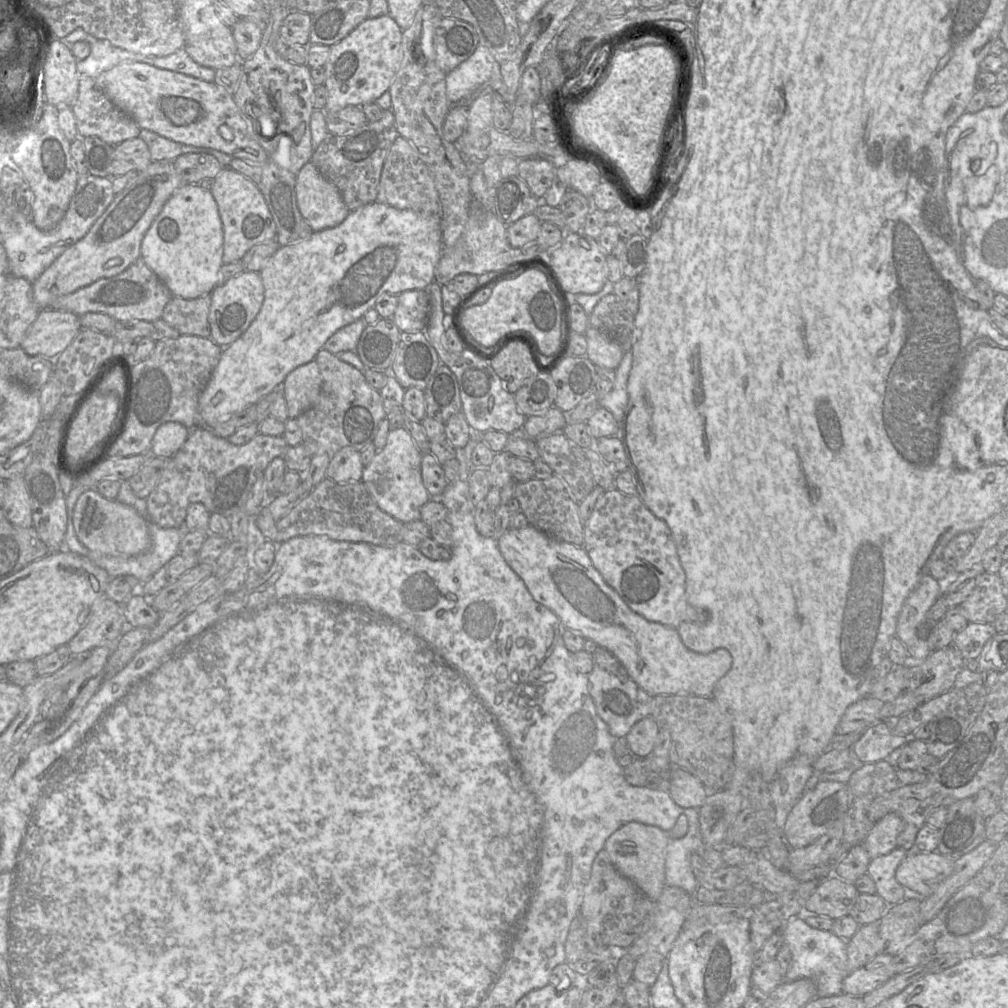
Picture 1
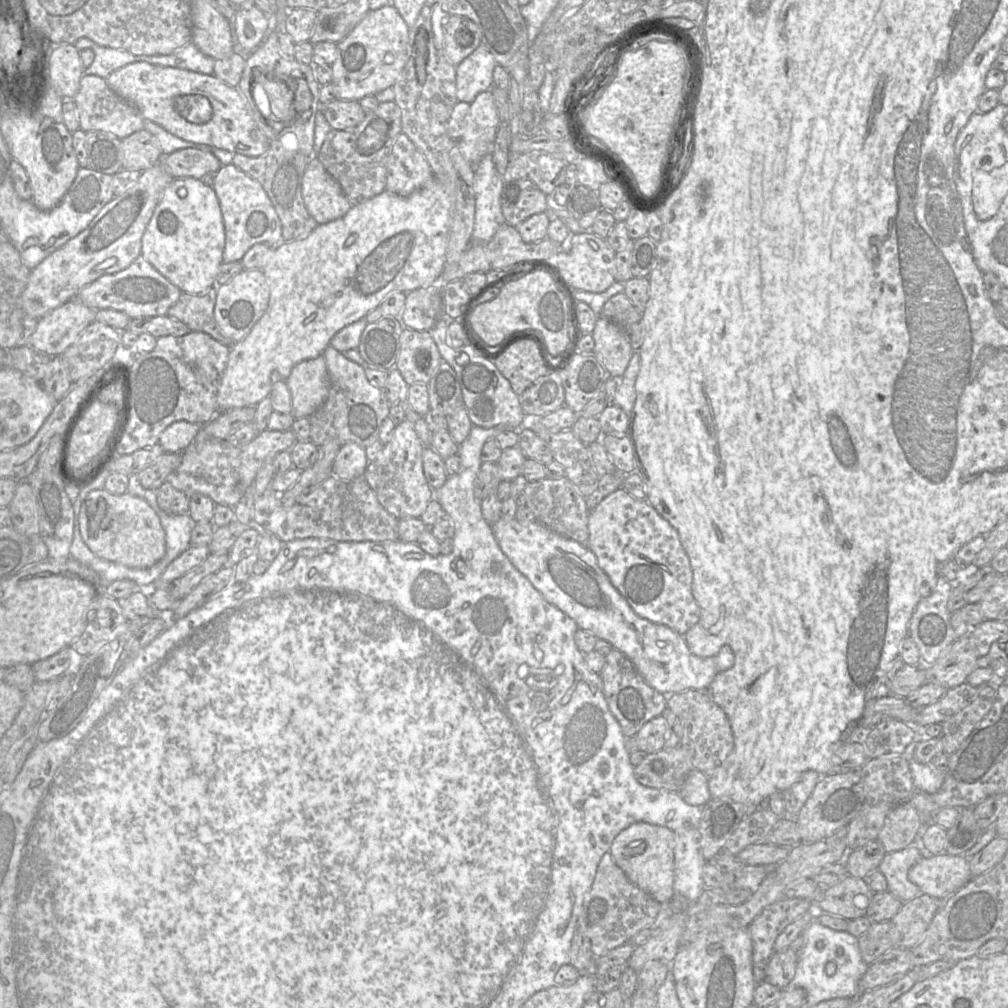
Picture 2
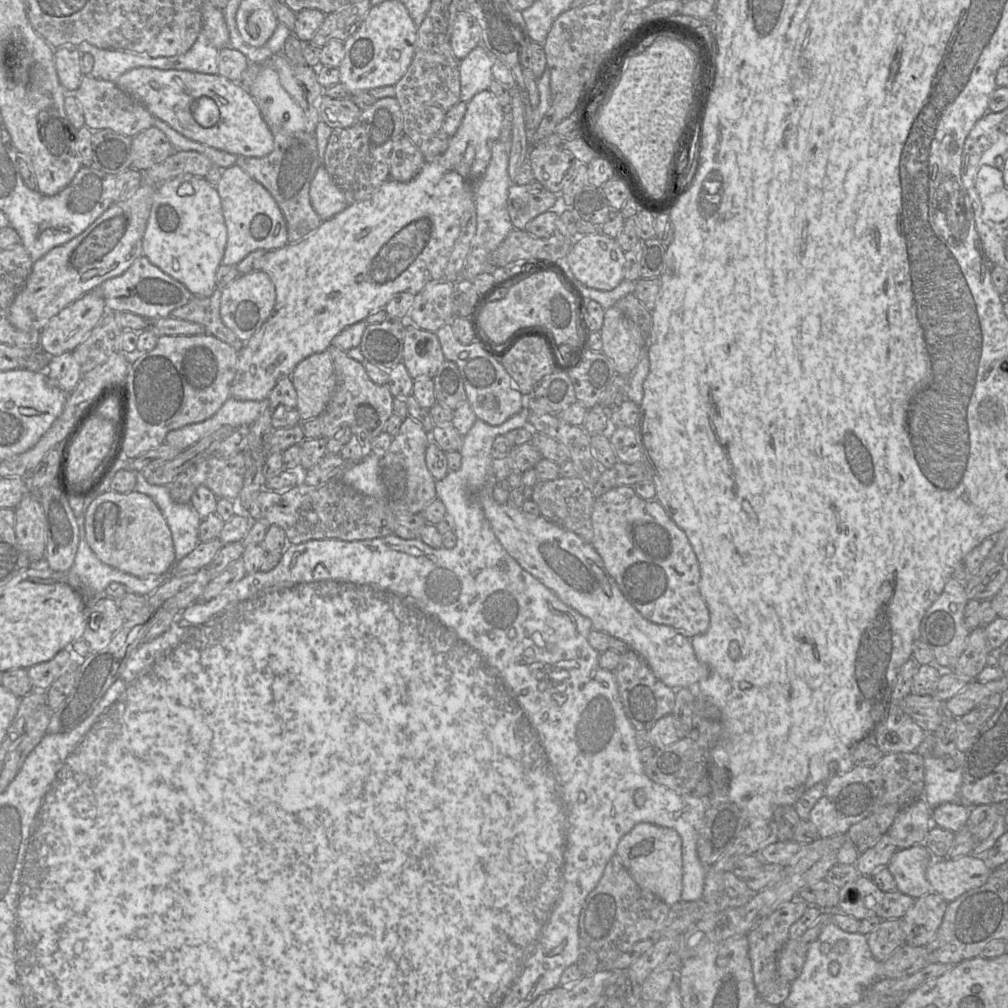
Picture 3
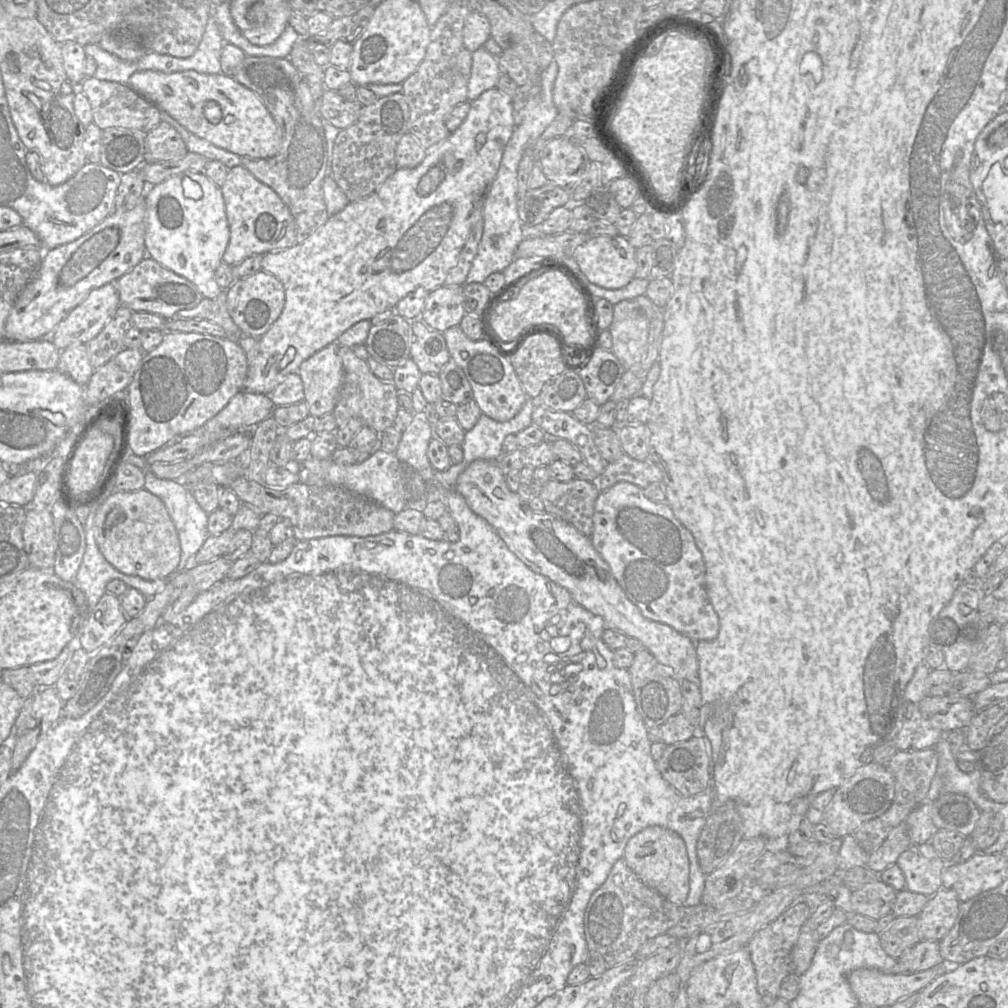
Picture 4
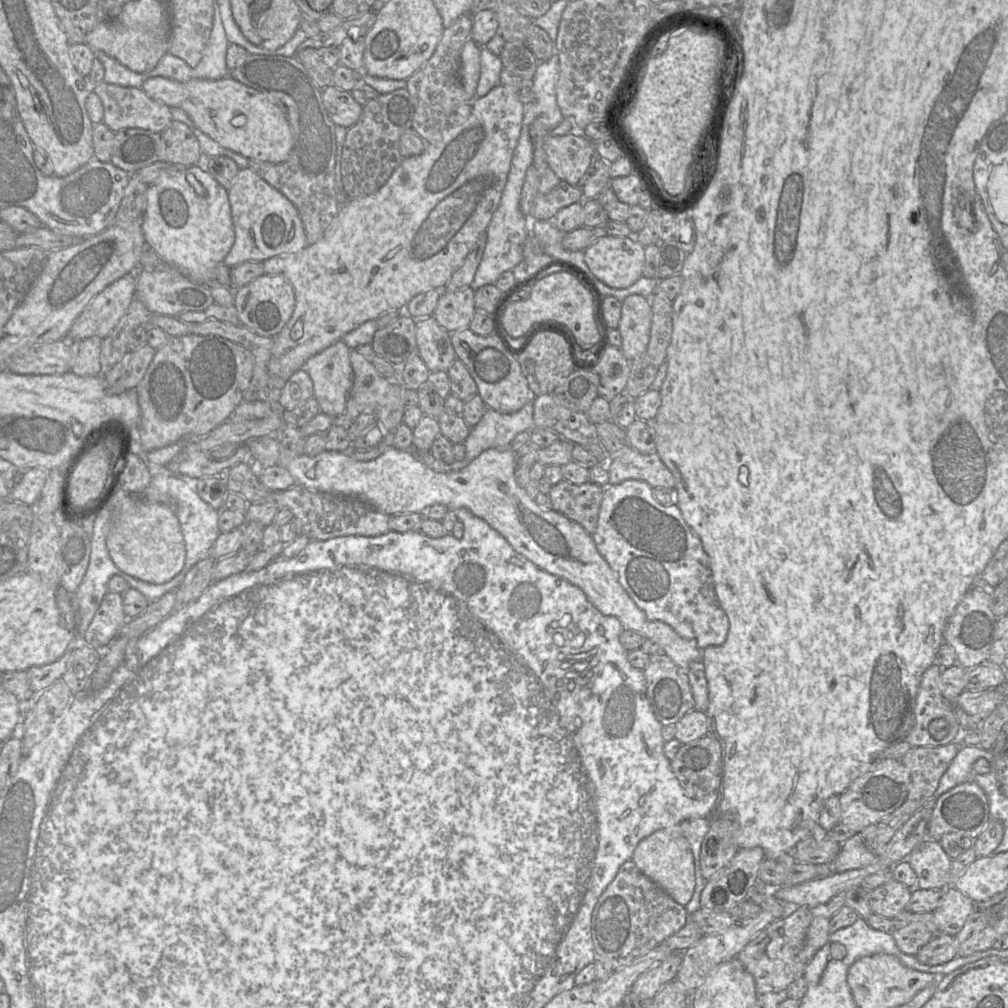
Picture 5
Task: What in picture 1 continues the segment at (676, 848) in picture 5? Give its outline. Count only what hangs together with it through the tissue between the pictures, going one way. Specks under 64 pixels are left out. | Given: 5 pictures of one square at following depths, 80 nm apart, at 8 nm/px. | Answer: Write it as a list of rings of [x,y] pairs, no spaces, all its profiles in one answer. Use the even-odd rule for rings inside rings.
[[[628,822],[606,840],[604,850],[615,868],[648,898],[656,902],[666,887],[665,852],[669,838],[668,831],[656,826]]]

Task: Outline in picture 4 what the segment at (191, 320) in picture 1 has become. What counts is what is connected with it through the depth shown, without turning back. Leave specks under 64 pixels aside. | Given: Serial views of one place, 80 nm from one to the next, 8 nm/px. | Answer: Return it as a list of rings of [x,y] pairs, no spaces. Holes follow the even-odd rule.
[[[222,290],[214,299],[203,298],[194,308],[179,310],[172,319],[205,319],[223,327],[228,338],[238,339],[244,335],[228,312],[226,290]]]

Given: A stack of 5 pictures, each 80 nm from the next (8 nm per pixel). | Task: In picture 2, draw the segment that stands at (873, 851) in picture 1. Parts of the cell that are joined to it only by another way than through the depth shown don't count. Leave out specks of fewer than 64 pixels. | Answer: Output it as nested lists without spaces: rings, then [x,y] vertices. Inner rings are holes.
[[[901,803],[887,815],[877,840],[886,853],[896,852],[912,845],[916,838],[921,838],[923,827],[917,810],[908,803]]]

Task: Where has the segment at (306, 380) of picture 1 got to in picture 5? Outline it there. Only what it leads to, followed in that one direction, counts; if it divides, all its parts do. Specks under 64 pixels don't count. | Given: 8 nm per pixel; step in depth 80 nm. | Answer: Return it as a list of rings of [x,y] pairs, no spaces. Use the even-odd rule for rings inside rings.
[[[339,340],[310,357],[301,369],[312,379],[314,394],[321,412],[335,418],[344,413],[349,392],[353,385],[354,372],[349,358],[350,348]]]

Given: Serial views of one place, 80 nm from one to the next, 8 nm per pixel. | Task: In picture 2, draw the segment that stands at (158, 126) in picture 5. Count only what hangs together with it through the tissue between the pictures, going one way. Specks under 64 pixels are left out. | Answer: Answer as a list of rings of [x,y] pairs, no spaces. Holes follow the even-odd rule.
[[[83,74],[73,100],[78,109],[79,128],[85,132],[102,130],[123,139],[144,128],[145,119],[137,108],[116,94],[102,77]]]

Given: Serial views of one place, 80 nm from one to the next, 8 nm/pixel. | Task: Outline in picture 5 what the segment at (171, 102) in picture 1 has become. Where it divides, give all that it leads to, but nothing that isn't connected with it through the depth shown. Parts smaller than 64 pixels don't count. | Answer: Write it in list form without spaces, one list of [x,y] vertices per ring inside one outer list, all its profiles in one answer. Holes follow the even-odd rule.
[[[230,75],[217,80],[193,78],[186,82],[156,76],[145,80],[141,88],[149,97],[170,108],[183,109],[195,128],[221,146],[248,159],[281,163],[291,153],[291,128],[284,112],[273,102],[273,97],[237,81]]]

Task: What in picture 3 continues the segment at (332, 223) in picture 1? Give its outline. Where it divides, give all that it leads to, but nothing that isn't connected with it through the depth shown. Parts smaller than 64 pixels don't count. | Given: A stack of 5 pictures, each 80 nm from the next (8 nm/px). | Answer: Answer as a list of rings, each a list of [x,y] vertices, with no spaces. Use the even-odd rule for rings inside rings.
[[[324,165],[317,169],[310,183],[309,195],[314,210],[323,221],[335,216],[349,205]]]

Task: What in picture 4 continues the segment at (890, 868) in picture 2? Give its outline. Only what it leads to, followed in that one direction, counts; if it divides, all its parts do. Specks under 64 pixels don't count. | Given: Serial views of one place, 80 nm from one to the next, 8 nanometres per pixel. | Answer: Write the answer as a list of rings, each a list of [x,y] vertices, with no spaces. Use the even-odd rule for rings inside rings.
[[[930,842],[911,845],[900,854],[896,864],[905,876],[905,889],[932,896],[943,887],[941,873],[947,864]]]

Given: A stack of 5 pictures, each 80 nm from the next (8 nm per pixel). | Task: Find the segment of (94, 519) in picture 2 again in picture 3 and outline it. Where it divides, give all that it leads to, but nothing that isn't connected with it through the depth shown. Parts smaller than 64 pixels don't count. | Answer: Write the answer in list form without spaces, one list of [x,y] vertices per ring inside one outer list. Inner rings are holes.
[[[135,490],[97,495],[85,513],[86,540],[105,564],[136,577],[165,573],[175,559],[169,526],[154,500]]]

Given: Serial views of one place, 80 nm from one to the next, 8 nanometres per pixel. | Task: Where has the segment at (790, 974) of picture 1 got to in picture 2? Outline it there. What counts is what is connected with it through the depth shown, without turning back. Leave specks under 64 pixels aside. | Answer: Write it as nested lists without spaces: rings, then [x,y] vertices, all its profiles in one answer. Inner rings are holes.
[[[818,921],[811,922],[802,936],[804,948],[797,961],[796,974],[786,988],[802,988],[806,992],[806,1005],[809,1006],[834,998],[857,998],[861,994],[859,981],[868,969],[861,956],[858,938],[847,931],[832,930]],[[829,962],[836,964],[836,972],[832,976],[825,971]]]

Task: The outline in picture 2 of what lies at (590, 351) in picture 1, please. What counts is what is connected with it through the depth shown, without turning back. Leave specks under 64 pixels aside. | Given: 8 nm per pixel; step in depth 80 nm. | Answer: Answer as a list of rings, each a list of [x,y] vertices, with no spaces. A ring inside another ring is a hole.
[[[599,316],[591,334],[595,358],[611,376],[621,377],[635,352],[628,334],[603,316]]]

